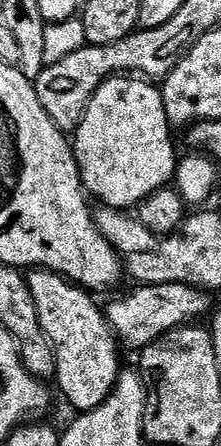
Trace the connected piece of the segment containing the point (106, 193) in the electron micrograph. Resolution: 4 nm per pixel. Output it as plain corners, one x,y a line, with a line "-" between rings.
111,77
98,87
72,146
87,192
107,207
134,209
175,178
176,154
161,90
142,77
120,78

